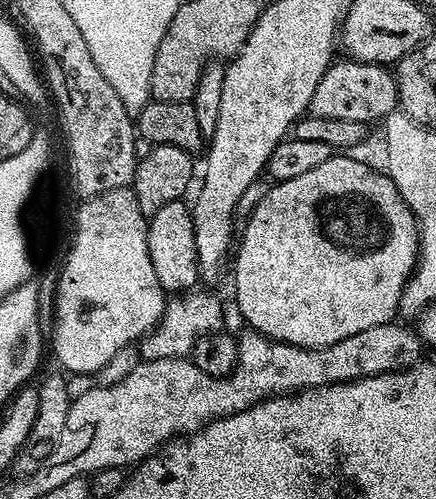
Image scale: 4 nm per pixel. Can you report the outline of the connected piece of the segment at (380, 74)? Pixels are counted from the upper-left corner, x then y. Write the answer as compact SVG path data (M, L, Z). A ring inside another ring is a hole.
M351 58L337 59L322 74L314 98L310 98L308 112L318 118L350 118L354 122L371 125L371 120L383 121L384 117L397 111L396 78L391 67L371 64Z

